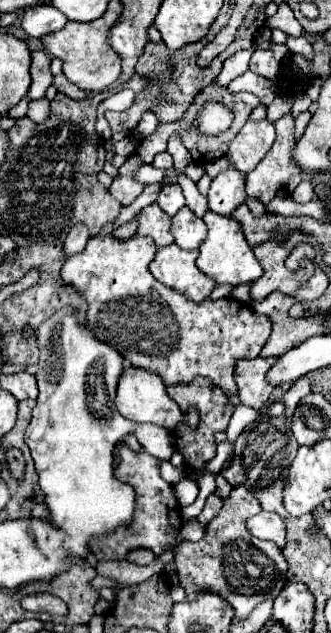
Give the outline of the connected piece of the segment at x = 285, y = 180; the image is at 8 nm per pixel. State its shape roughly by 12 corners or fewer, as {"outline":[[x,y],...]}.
{"outline":[[292,114],[282,116],[270,152],[246,174],[246,194],[268,204],[302,182],[290,160]]}

